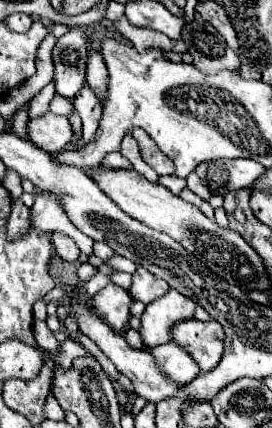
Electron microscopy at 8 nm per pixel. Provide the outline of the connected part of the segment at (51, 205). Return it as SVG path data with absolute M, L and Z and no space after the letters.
M40 194L40 196L36 196L34 206L30 208L30 222L34 224L34 228L38 228L42 232L62 232L62 234L70 236L84 254L92 254L94 240L88 238L86 234L82 234L66 218L68 216L64 216L64 210L60 208L60 200L56 200L56 196Z

